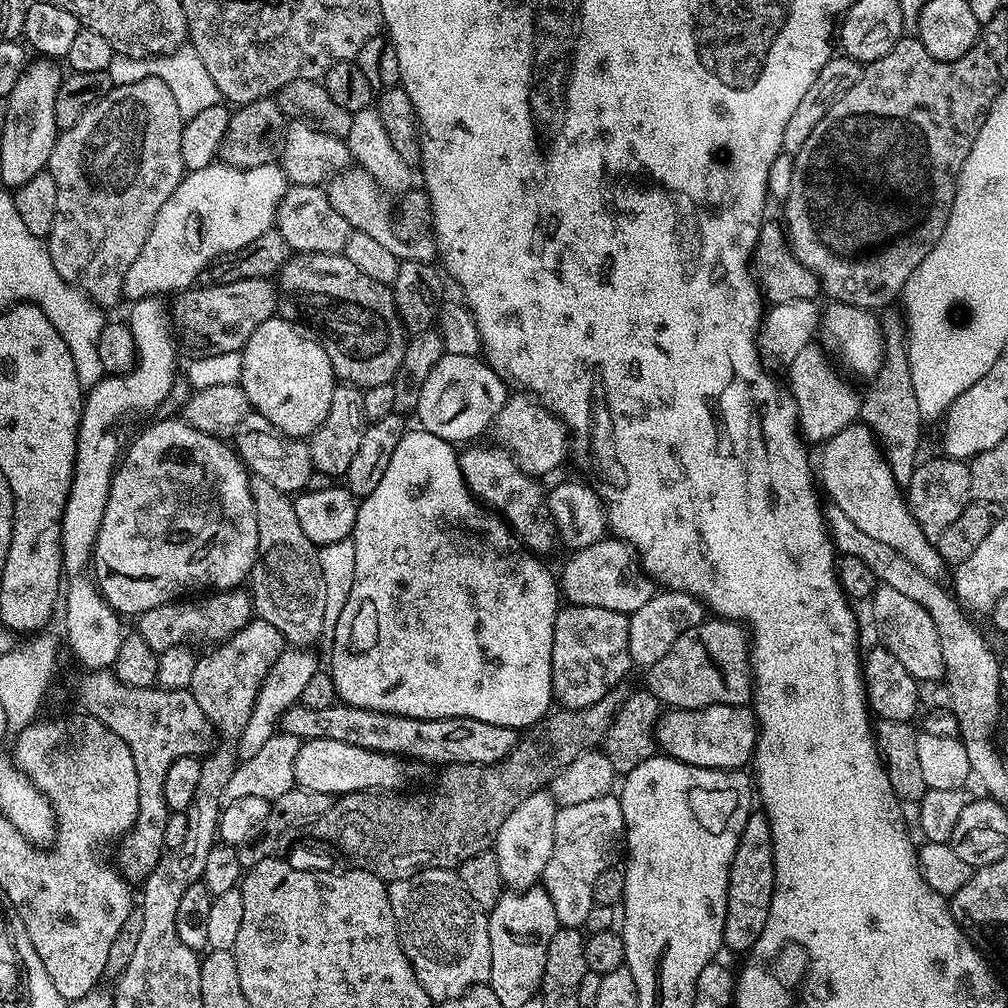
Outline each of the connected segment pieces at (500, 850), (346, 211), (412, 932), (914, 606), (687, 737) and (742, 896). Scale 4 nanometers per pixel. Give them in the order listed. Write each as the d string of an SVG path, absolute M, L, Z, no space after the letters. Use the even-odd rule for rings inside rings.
M541 790L530 794L526 802L522 802L502 822L502 830L498 830L494 851L498 858L498 870L502 870L502 882L505 889L513 892L524 892L541 883L546 862L550 862L550 854L554 850L554 818L558 805L551 791Z
M356 166L333 177L327 183L326 191L330 204L341 214L349 226L362 234L370 234L390 254L399 260L413 260L432 264L437 259L436 236L432 232L432 207L428 201L428 193L413 190L399 197L400 205L392 208L389 193L379 188L370 178L366 169Z
M433 868L431 873L419 872L410 878L394 880L388 884L388 897L392 913L396 919L396 932L400 936L400 944L408 955L416 971L418 982L426 990L426 994L434 1002L458 998L471 988L487 985L490 978L490 930L488 929L488 912L479 908L466 894L466 886L462 886L459 875L450 868ZM457 896L464 907L464 916L452 903Z
M883 586L877 587L876 591L870 597L870 605L872 604L872 616L876 619L876 628L880 631L883 647L890 650L890 654L894 654L894 658L898 658L898 662L902 662L902 666L906 666L906 670L910 670L910 674L918 682L924 680L940 680L944 674L944 663L942 662L942 646L940 645L940 635L938 630L934 630L934 618L930 618L930 614L926 614L926 610L918 602L913 602L910 598L906 598L906 594L901 594L899 590L890 590Z
M719 704L705 708L673 708L665 711L656 724L656 743L663 755L690 766L740 770L751 765L759 733L756 713L748 706Z
M753 810L746 818L746 826L742 826L742 834L738 838L738 846L734 850L734 858L730 862L728 875L728 897L726 898L726 926L724 927L723 947L732 952L746 954L758 942L762 930L766 926L766 917L770 915L770 898L774 894L774 842L770 834L770 822L763 811Z

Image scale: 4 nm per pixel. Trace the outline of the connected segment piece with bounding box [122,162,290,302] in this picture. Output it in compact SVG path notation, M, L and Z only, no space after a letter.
M214 162L202 170L188 172L174 194L166 198L166 206L158 210L158 218L154 218L154 226L146 238L146 246L142 246L142 254L138 254L130 270L126 270L123 299L135 302L145 300L147 296L157 296L164 292L176 294L193 287L199 281L196 279L203 272L205 275L217 260L250 246L254 238L273 231L276 211L289 187L284 169L276 162L253 168L231 168L226 163Z

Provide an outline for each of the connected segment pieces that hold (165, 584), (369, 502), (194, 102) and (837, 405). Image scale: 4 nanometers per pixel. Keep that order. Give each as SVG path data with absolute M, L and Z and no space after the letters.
M182 418L160 420L157 424L150 425L129 448L127 445L116 472L112 475L106 510L102 514L102 526L98 530L96 546L92 549L94 572L96 568L94 580L104 601L121 617L139 618L146 610L154 610L154 606L171 604L174 600L195 593L192 592L195 588L204 588L200 590L240 588L243 585L243 580L245 583L251 577L258 550L258 522L254 518L254 502L248 485L249 479L250 472L244 461L225 441L219 440L218 437L202 434L202 430L194 430L194 426L190 426Z
M423 430L405 431L402 442L398 442L397 448L394 450L393 456L390 458L390 466L386 466L386 475L382 477L382 482L378 482L378 486L374 489L374 494L363 497L359 501L356 510L356 521L354 522L354 530L350 539L354 542L354 586L350 586L350 598L346 598L346 606L342 606L342 614L338 614L338 626L330 634L332 640L332 665L330 671L332 681L334 682L334 690L337 697L343 703L354 706L355 708L365 708L366 710L378 710L386 714L402 714L410 718L478 718L478 722L491 722L493 726L506 726L517 730L527 730L532 725L537 724L540 720L548 715L553 707L552 698L552 651L554 650L554 622L556 621L556 613L562 607L562 593L557 577L551 572L546 565L543 564L541 557L535 552L529 552L524 547L524 543L516 537L512 527L506 523L503 516L492 511L491 508L480 503L472 492L468 489L468 484L464 480L464 475L460 469L460 458L457 449L449 440L438 438L438 434L430 434Z
M191 46L178 48L166 56L134 58L116 54L113 55L107 72L110 74L113 85L142 82L142 78L158 78L166 82L166 86L170 86L170 94L174 94L178 102L181 116L185 118L199 114L202 110L221 103L222 100L218 86L214 86L214 78L210 78L206 66L202 66L202 58L198 58L198 54Z
M816 342L808 344L786 368L786 387L796 403L796 419L801 437L809 445L816 444L815 446L823 445L825 440L834 438L834 434L838 434L846 426L857 423L862 399L861 393L852 389L853 381L843 380L836 373L837 365L830 356L828 361L827 354L818 345Z

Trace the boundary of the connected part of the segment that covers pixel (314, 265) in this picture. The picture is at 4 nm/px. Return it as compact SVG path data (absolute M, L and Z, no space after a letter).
M341 253L289 255L278 273L278 312L326 350L337 381L361 390L391 384L402 366L408 336L396 313L391 287L362 274Z

